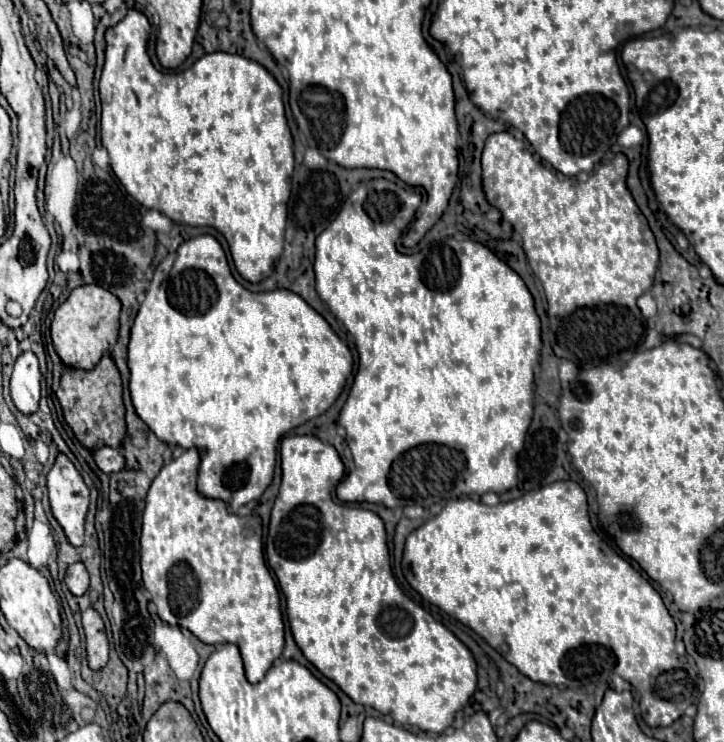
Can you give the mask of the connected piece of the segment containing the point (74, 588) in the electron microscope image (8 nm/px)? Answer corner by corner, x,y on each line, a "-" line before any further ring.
79,561
69,565
67,575
65,575
65,583
73,595
83,595
89,587
89,573
87,573
85,565

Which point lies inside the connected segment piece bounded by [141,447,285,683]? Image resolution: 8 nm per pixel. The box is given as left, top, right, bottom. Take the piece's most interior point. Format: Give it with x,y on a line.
204,567

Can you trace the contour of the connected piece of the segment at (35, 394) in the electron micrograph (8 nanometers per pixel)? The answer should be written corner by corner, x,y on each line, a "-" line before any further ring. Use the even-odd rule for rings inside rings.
25,351
17,357
11,375
11,397
21,413
35,413
39,407
41,371
33,351

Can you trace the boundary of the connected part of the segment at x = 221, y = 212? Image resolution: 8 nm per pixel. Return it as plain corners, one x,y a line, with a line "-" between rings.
131,9
125,19
121,19
115,27
107,29
105,39
107,39
107,51
105,51
105,62
99,81
99,95
101,95
102,113
100,119
100,140
105,157
110,161
110,167
117,179
123,183
127,193
135,197
141,205
147,209
157,209
163,215
167,215
175,223
185,223
185,225
195,225
195,227
215,227
221,231
229,243
229,251
233,255
233,263
239,271
239,275
251,283
259,283
267,279
273,271
275,261
279,259
283,251
283,241
285,241
285,225
287,225
287,203
291,197
291,175
293,175
293,139
291,131
287,127
285,119
285,107
283,107
283,89
275,81
275,77
257,61
241,57
241,55
231,55
231,53
209,53
203,55
193,63
193,67
181,71
181,73
161,73
151,57
147,55
147,33
151,33
151,25
147,17

